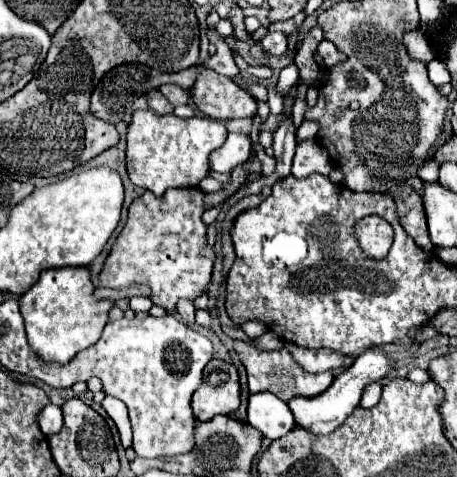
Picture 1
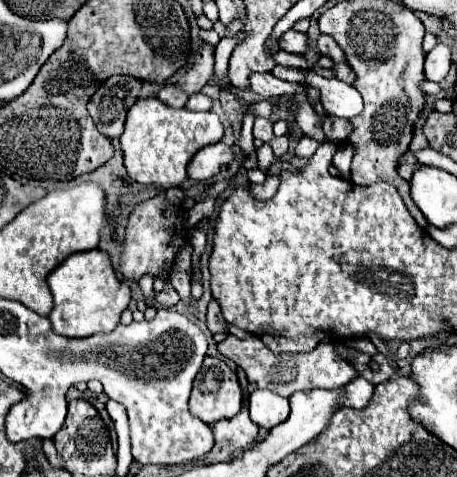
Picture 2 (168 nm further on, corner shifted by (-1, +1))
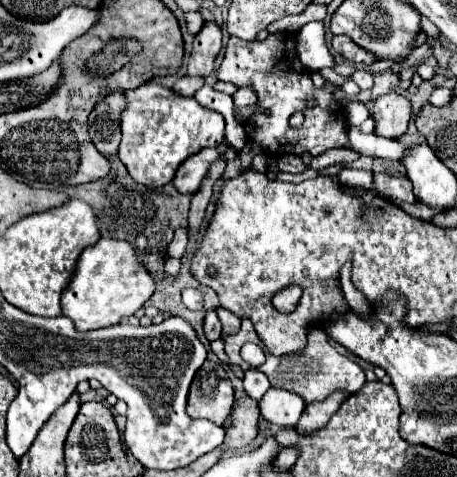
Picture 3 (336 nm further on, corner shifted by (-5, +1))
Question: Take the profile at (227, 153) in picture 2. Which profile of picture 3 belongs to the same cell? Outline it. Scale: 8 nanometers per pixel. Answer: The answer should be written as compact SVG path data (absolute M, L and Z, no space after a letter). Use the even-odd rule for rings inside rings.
M202 149L198 155L192 155L190 159L186 159L186 163L182 163L172 179L172 185L178 187L178 191L182 193L196 193L200 181L204 179L204 175L208 173L210 163L218 159L218 151L216 149Z

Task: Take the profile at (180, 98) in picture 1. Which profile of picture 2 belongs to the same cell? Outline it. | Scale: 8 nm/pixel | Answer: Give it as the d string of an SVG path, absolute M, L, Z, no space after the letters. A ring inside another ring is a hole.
M202 45L200 51L200 63L196 63L192 69L188 69L182 79L176 83L178 89L182 89L186 95L200 93L200 89L210 81L214 73L214 47L212 45Z

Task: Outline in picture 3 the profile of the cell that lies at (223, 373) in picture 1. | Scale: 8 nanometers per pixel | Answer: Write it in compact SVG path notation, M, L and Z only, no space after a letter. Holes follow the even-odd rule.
M204 361L194 375L188 393L186 413L192 419L208 419L216 425L224 425L234 405L234 389L222 363Z

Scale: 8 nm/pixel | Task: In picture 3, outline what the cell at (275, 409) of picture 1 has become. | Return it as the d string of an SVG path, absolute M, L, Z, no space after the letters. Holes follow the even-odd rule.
M270 387L266 395L258 401L258 407L266 421L280 427L294 427L306 407L306 401L298 393Z

